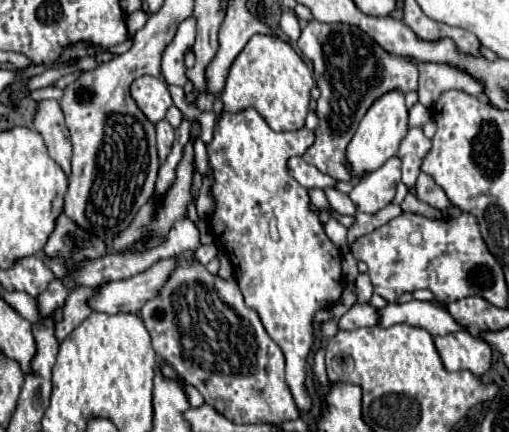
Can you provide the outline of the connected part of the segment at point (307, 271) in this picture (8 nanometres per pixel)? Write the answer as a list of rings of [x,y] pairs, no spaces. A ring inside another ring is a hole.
[[[246,109],[240,113],[222,111],[222,115],[216,119],[216,125],[214,125],[214,139],[208,145],[208,161],[212,167],[210,177],[214,181],[210,195],[216,203],[214,213],[210,217],[210,227],[214,231],[216,241],[224,241],[228,259],[234,263],[232,265],[234,275],[246,305],[260,315],[264,329],[284,351],[286,381],[300,411],[310,409],[310,397],[306,393],[304,379],[306,379],[306,357],[312,347],[312,317],[318,309],[336,303],[344,289],[344,275],[340,265],[342,253],[326,237],[318,211],[310,207],[308,191],[288,171],[288,157],[304,155],[312,143],[314,143],[314,133],[310,129],[302,127],[298,131],[276,133],[258,115],[258,111]],[[272,217],[276,217],[276,225],[280,233],[278,241],[270,237]]]

